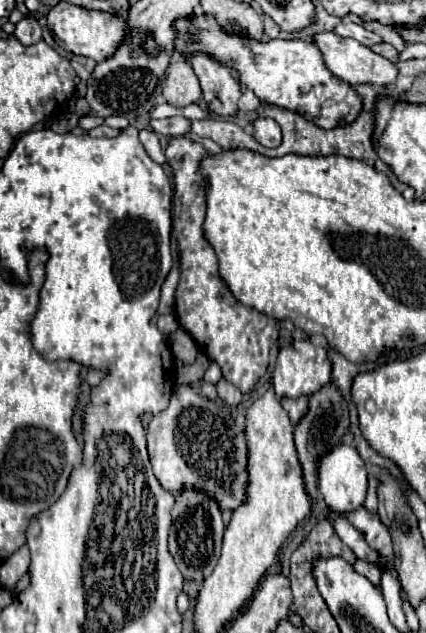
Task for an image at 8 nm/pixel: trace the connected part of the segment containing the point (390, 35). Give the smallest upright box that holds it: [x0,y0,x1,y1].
[363,22,405,52]

